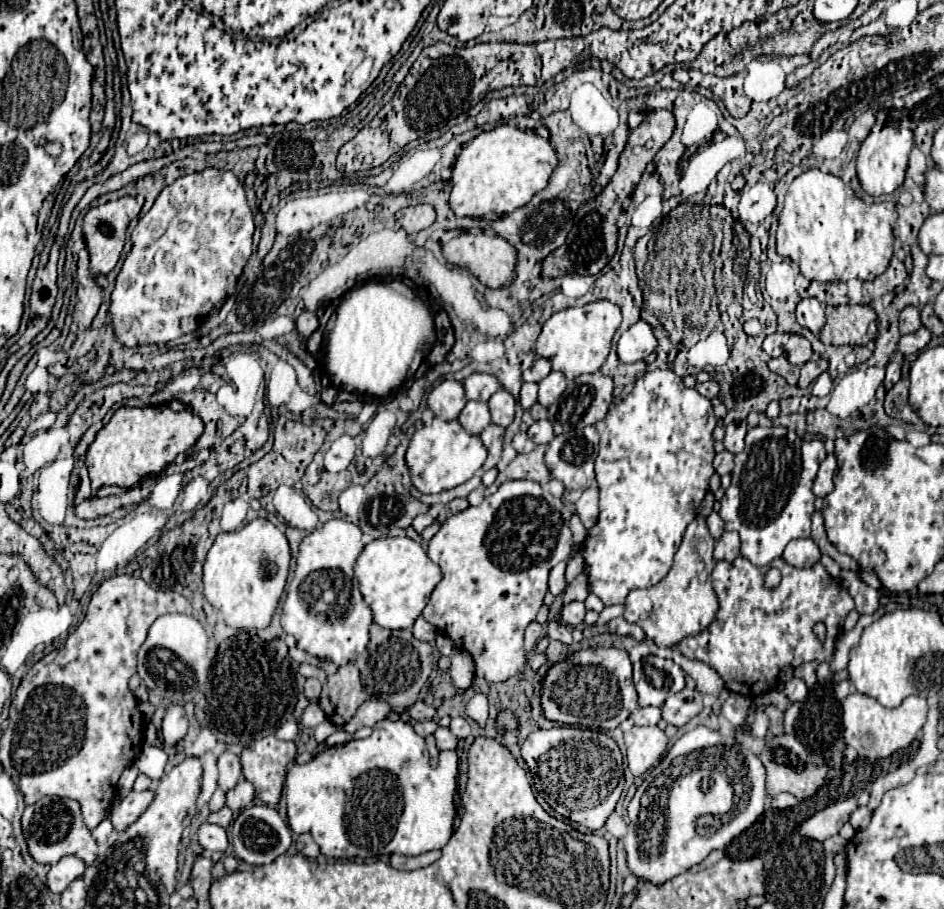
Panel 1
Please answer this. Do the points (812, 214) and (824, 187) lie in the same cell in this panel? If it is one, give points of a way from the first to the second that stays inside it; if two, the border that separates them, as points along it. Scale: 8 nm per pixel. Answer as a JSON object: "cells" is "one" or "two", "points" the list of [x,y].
{"cells":"one","points":[[818,201]]}

